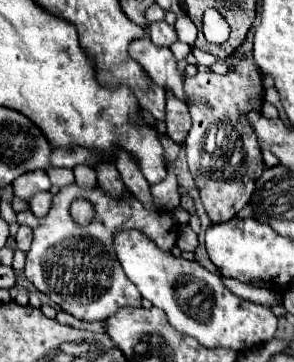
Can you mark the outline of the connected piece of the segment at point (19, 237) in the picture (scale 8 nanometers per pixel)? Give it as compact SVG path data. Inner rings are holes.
M20 227L16 233L16 245L20 251L28 253L30 251L30 243L32 243L32 231L30 227Z

